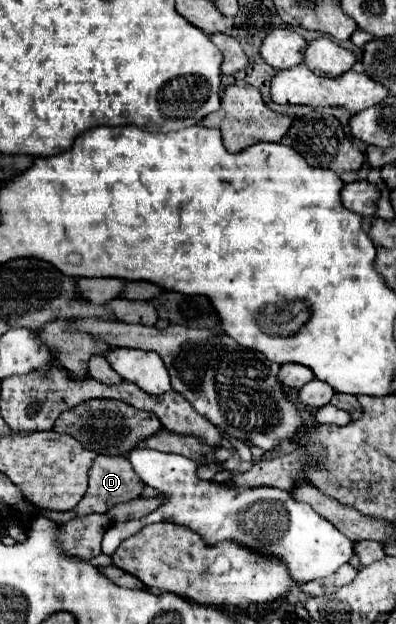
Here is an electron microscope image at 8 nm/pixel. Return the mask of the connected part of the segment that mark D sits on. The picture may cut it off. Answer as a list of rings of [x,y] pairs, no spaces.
[[[99,455],[95,459],[93,467],[91,467],[91,473],[89,473],[89,489],[87,489],[85,497],[79,501],[79,505],[75,509],[71,509],[68,512],[57,512],[36,508],[27,502],[18,503],[16,508],[21,512],[40,514],[51,519],[57,525],[63,525],[63,523],[73,519],[73,517],[83,517],[83,515],[91,515],[91,513],[105,513],[107,509],[111,509],[117,503],[125,503],[125,501],[137,499],[137,497],[141,497],[143,489],[145,489],[145,483],[135,475],[135,471],[133,471],[133,467],[131,467],[127,457],[105,457],[105,455]]]

